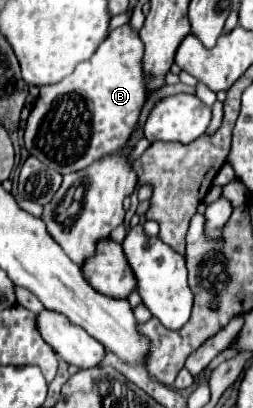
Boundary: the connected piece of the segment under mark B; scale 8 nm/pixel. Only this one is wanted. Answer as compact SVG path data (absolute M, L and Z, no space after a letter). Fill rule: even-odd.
M126 23L114 29L102 41L96 53L88 61L80 63L72 75L68 75L60 83L40 87L40 95L32 107L24 133L24 143L28 153L46 163L50 169L56 169L60 175L66 175L82 171L92 163L100 161L102 157L116 153L120 145L124 147L124 143L130 139L138 123L142 105L146 101L146 91L142 81L142 57L144 57L144 43L140 41L138 31L132 29L130 23Z

